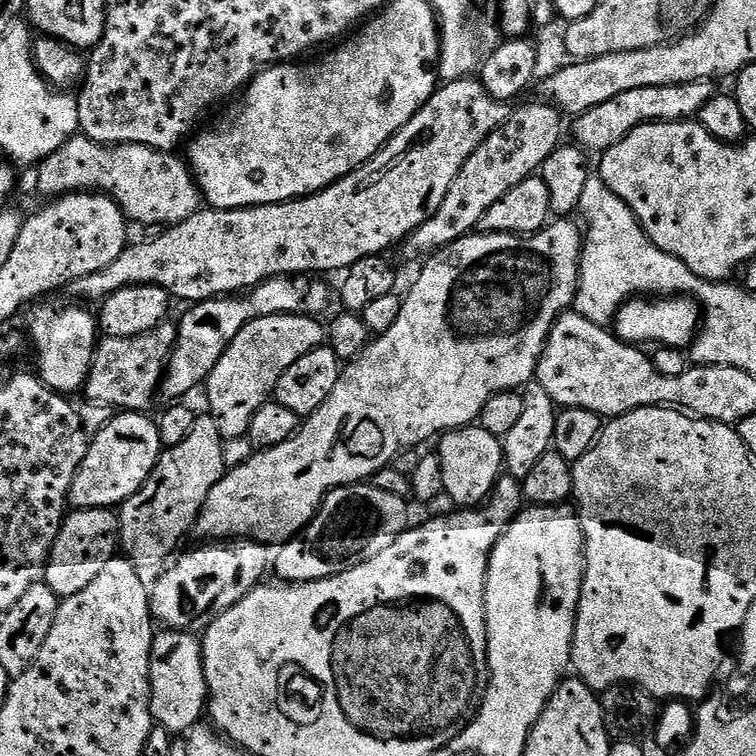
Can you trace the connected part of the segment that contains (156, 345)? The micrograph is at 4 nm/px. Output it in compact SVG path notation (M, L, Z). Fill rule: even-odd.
M165 322L134 338L104 336L92 355L92 363L82 387L83 395L89 400L110 402L110 406L117 410L147 413L156 392L158 396L161 391L168 360L176 345L176 329L175 323Z

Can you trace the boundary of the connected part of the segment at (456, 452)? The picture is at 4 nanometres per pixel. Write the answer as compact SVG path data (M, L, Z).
M479 426L454 428L439 437L438 455L442 462L444 492L454 498L457 509L467 510L483 505L492 495L492 487L505 467L504 446L501 437L490 434Z

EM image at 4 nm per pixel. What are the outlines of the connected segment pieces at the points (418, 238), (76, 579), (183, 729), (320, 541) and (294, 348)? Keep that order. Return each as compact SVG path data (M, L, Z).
M547 102L539 103L524 104L517 112L516 109L509 111L508 120L498 126L498 130L494 130L494 134L490 134L470 158L466 158L462 170L458 170L458 178L454 178L454 186L450 186L442 206L438 206L438 214L422 222L422 226L404 241L402 251L408 255L405 257L427 257L463 236L475 233L482 222L482 214L486 214L498 198L510 194L518 182L526 182L526 178L539 173L546 158L560 147L560 135L566 132L566 128L560 125L561 113Z
M107 508L69 511L52 544L52 553L44 568L43 583L48 584L50 590L54 590L54 594L61 598L78 594L78 590L90 586L90 581L102 571L102 566L106 566L106 562L117 555L119 535L120 522L115 511Z
M160 630L152 637L150 650L150 674L148 685L152 687L150 710L159 727L171 734L187 734L206 716L208 683L204 680L204 654L202 644L188 630Z
M370 482L345 484L342 488L334 489L324 497L311 522L292 539L279 545L274 556L274 572L280 575L277 577L283 583L305 584L337 576L374 558L374 554L382 554L382 550L386 550L386 546L390 546L390 542L397 540L409 527L408 508L404 504L407 504L405 497L386 494Z
M282 314L270 318L252 320L230 342L226 354L218 358L214 370L208 375L207 411L218 422L218 430L225 441L232 442L247 437L250 430L250 418L258 409L273 399L278 378L286 374L293 362L298 362L302 354L310 354L310 350L321 347L326 340L326 328L315 316L301 314Z

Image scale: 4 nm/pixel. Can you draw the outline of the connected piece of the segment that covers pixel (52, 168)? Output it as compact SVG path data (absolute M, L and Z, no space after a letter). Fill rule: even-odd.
M86 135L69 138L54 154L22 176L22 188L44 198L55 198L81 190L99 190L111 196L133 225L171 226L201 211L200 188L192 170L179 155L159 152L137 144L99 144Z

